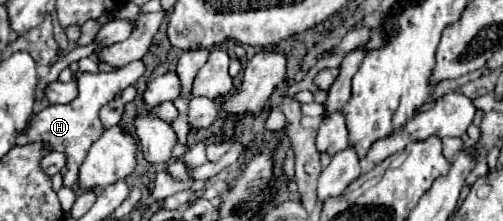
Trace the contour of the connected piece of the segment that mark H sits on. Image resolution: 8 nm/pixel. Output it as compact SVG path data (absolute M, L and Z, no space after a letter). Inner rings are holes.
M139 60L139 62L127 64L125 68L117 68L115 72L97 72L97 74L87 74L85 72L85 74L81 74L77 78L77 88L79 88L77 98L69 104L49 104L39 114L35 114L33 122L31 122L31 128L19 136L21 144L43 142L49 150L63 152L67 156L67 164L65 164L67 174L63 176L63 186L75 190L79 166L81 166L83 158L87 156L87 150L91 148L91 144L95 140L99 140L103 130L105 130L99 122L101 106L111 102L119 90L125 90L129 84L135 84L139 74L143 74L143 72L145 72L145 66Z

